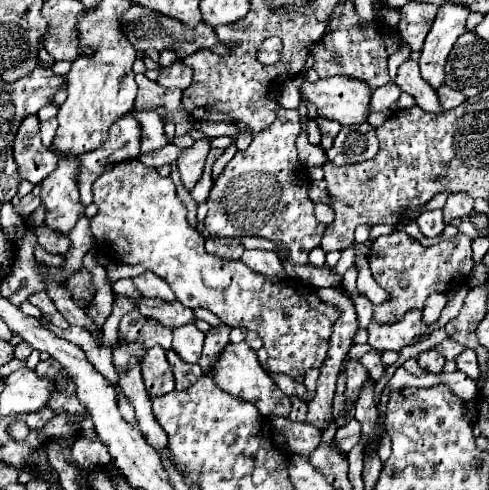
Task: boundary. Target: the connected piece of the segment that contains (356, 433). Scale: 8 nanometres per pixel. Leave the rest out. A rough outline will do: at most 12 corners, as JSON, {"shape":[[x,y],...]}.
{"shape":[[352,419],[338,427],[334,443],[348,453],[360,439],[360,425]]}

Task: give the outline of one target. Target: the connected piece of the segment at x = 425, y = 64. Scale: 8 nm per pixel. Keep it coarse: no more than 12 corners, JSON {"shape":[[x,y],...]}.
{"shape":[[440,5],[418,61],[444,83],[446,57],[466,31],[468,7]]}

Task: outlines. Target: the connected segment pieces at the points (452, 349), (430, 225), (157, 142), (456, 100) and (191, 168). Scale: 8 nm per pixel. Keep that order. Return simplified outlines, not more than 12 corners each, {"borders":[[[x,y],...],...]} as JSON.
{"borders":[[[444,339],[434,347],[442,357],[454,359],[464,347]],[[424,211],[416,219],[426,237],[438,237],[444,229],[442,211]],[[154,111],[136,115],[142,125],[140,153],[168,145],[164,123]],[[442,85],[436,89],[444,111],[466,99],[460,91]],[[210,139],[184,149],[176,169],[186,189],[198,183]]]}

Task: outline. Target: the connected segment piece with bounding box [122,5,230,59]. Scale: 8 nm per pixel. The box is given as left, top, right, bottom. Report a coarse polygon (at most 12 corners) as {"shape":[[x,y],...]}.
{"shape":[[134,5],[122,27],[138,51],[156,47],[184,59],[230,51],[204,21],[188,25]]}

